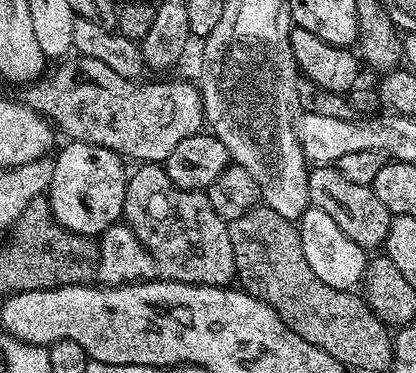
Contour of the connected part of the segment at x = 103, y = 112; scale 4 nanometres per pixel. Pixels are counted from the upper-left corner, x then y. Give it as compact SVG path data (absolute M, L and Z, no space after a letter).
M82 56L68 57L56 66L59 67L55 71L44 73L26 87L25 105L50 120L56 131L64 130L70 141L104 146L116 150L124 159L136 158L134 161L139 164L163 164L166 163L169 152L173 152L173 148L181 144L181 140L189 140L189 136L204 129L203 97L194 81L144 81L140 84L130 78L117 76L117 72L113 72L113 68L107 67L102 60Z

